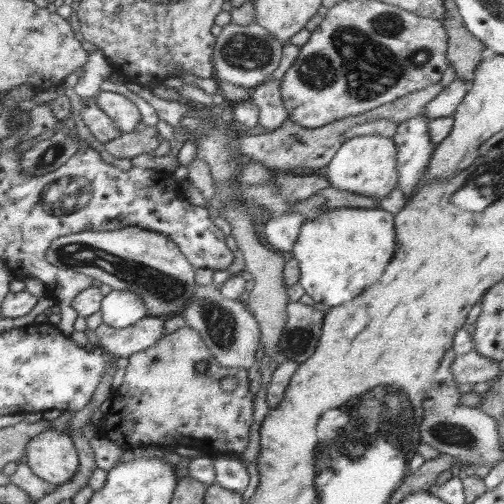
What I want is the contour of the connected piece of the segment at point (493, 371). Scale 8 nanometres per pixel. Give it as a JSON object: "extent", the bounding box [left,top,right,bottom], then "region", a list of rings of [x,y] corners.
{"extent":[450,350,501,384],"region":[[[470,350],[468,354],[455,355],[454,361],[450,363],[450,372],[458,384],[478,384],[478,382],[489,382],[498,378],[501,370],[498,362],[492,362],[476,352]]]}

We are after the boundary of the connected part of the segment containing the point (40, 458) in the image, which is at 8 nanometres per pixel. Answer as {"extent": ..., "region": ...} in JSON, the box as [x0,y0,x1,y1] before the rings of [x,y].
{"extent":[23,428,79,484],"region":[[[50,428],[30,438],[23,461],[32,472],[50,484],[68,482],[79,466],[79,458],[69,434]]]}

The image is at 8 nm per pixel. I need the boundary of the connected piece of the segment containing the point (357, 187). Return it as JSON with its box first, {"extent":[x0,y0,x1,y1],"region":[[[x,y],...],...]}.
{"extent":[323,136,398,204],"region":[[[386,136],[352,137],[335,152],[328,167],[323,171],[329,187],[341,192],[373,199],[379,204],[398,185],[396,165],[396,144]]]}

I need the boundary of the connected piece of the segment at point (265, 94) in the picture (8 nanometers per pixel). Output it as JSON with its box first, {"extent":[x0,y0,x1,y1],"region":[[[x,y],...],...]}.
{"extent":[250,78,288,134],"region":[[[268,78],[251,90],[250,98],[258,107],[258,122],[264,134],[274,132],[287,119],[288,111],[280,94],[280,81]]]}

